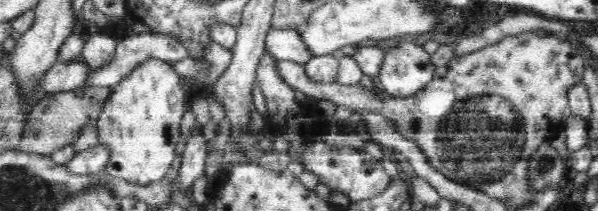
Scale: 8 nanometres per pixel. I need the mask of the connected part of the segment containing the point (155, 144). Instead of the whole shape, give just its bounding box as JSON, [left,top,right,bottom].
[97,62,191,186]

